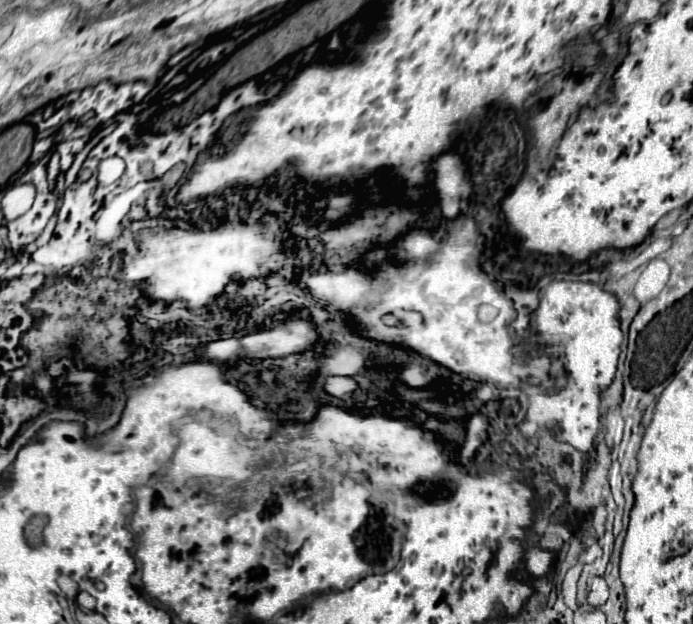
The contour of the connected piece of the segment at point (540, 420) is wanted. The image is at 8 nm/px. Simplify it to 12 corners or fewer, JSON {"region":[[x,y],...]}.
{"region":[[554,282],[534,332],[566,344],[568,384],[530,398],[526,438],[560,424],[592,450],[600,390],[622,332],[618,300],[596,284]]}

